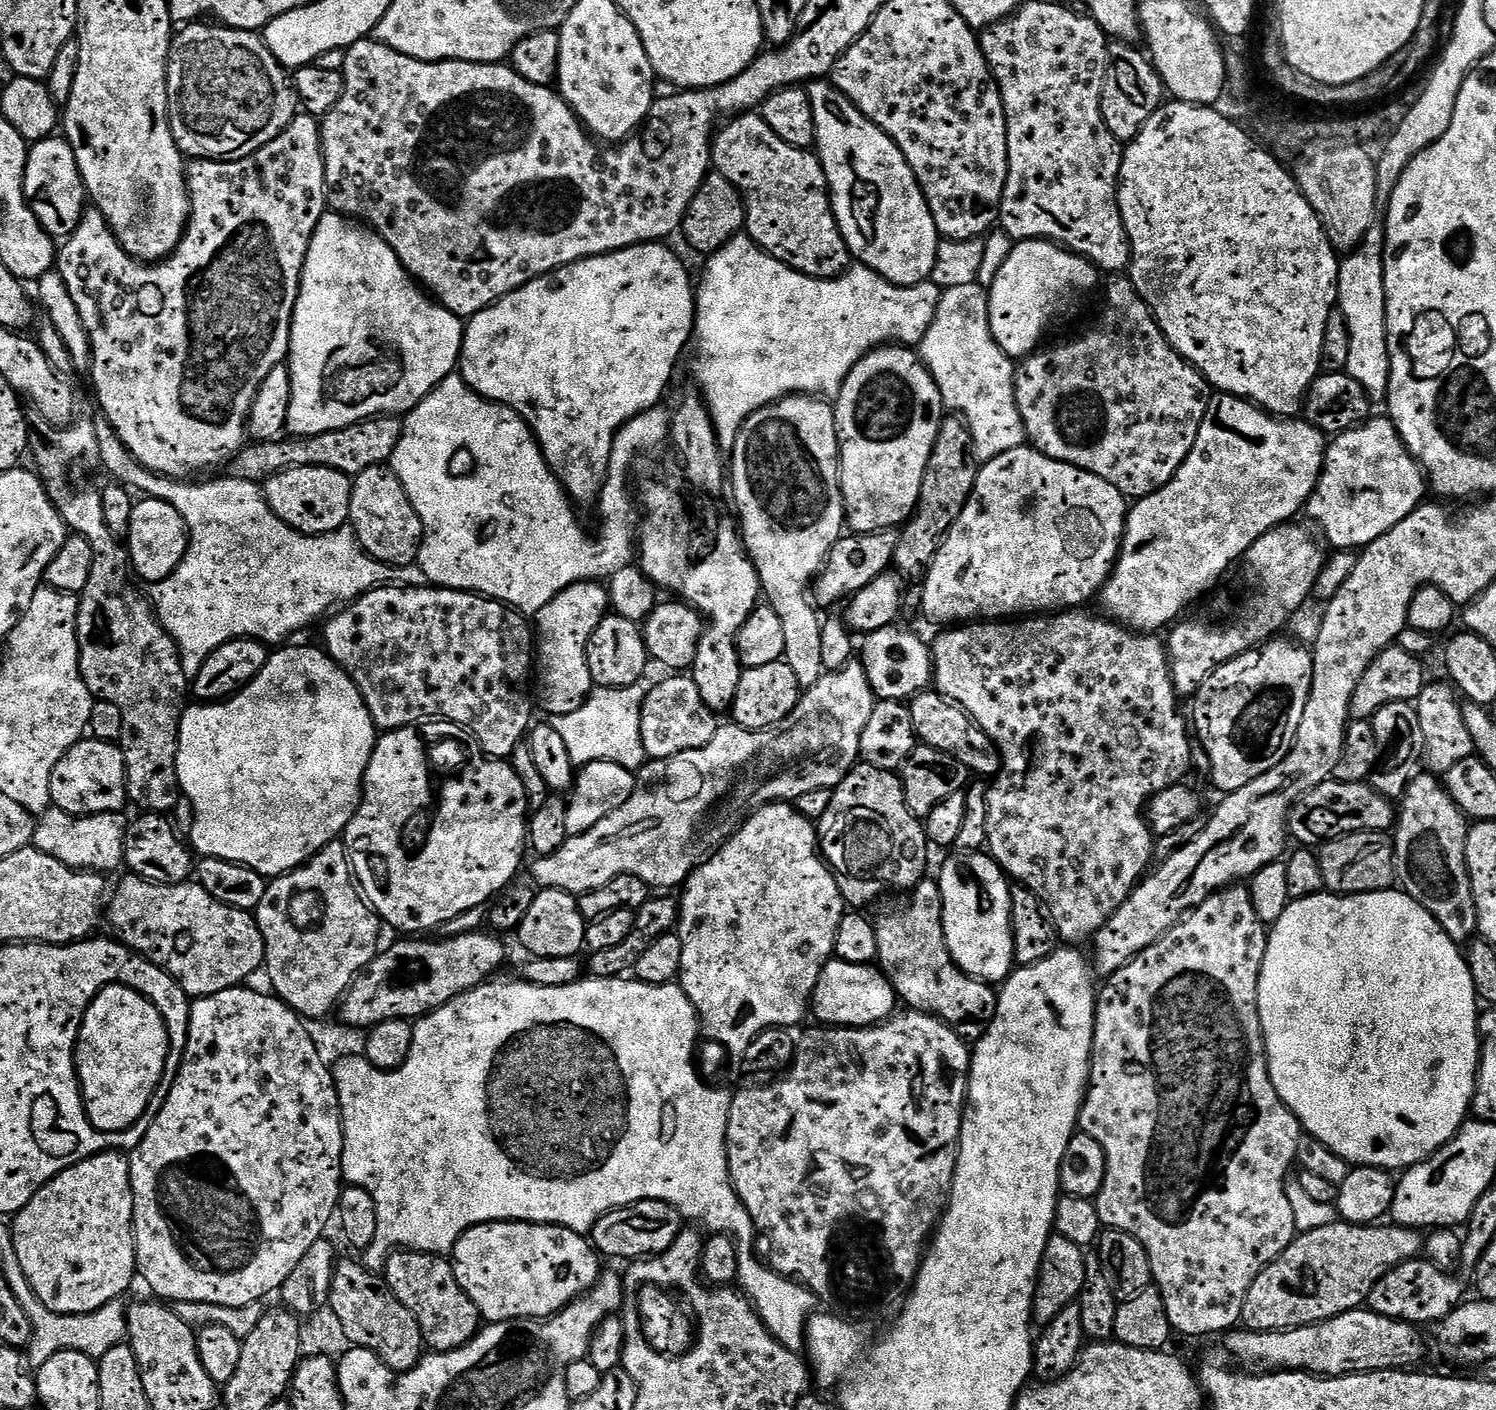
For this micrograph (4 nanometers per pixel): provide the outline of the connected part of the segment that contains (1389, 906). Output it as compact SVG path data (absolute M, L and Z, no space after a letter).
M1325 890L1319 892L1317 896L1293 900L1286 906L1282 918L1278 918L1278 922L1271 925L1268 932L1268 945L1266 946L1266 954L1260 971L1260 981L1258 982L1258 1014L1260 1015L1260 1025L1264 1035L1264 1053L1268 1055L1270 1082L1274 1082L1276 1096L1282 1098L1285 1106L1295 1114L1300 1122L1301 1129L1307 1135L1318 1138L1318 1142L1322 1142L1322 1146L1330 1146L1330 1150L1334 1150L1334 1154L1338 1154L1338 1158L1342 1158L1349 1166L1382 1168L1385 1170L1410 1169L1416 1164L1421 1164L1426 1158L1433 1156L1442 1146L1446 1146L1446 1142L1453 1140L1461 1126L1463 1126L1464 1121L1469 1119L1472 1099L1476 1093L1476 1075L1480 1069L1480 1021L1476 1004L1478 1005L1478 997L1474 990L1474 982L1470 979L1468 962L1461 945L1454 943L1446 934L1446 930L1442 930L1440 923L1420 903L1407 896L1402 890L1363 892L1353 896L1338 896Z

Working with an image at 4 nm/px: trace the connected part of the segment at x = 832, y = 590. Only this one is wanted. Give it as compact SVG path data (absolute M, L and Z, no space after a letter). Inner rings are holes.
M892 530L841 535L840 541L830 550L820 575L814 581L815 603L824 609L830 607L835 600L847 601L858 590L870 586L874 578L885 575L892 568L897 539L897 533Z

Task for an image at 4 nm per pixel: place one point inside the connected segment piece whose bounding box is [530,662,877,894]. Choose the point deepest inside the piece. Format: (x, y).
(684, 807)

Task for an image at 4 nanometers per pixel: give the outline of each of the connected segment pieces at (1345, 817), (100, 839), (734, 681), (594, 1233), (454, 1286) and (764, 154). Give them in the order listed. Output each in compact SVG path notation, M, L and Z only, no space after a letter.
M1330 779L1293 802L1288 811L1288 835L1297 840L1297 845L1319 846L1326 840L1355 832L1388 832L1397 820L1393 801L1387 800L1371 783Z
M53 807L35 821L31 843L40 852L58 858L68 868L91 870L108 874L111 868L124 864L124 834L126 820L115 812L102 812L98 816L67 816L61 808Z
M731 519L720 528L720 548L716 548L716 556L708 560L708 564L695 561L692 566L688 564L676 564L676 552L668 552L668 536L660 532L660 528L648 528L648 532L638 532L638 566L661 589L673 588L675 595L683 603L692 605L701 616L706 618L707 627L700 636L700 645L696 651L696 660L690 669L692 681L698 686L698 694L702 694L702 702L710 706L710 710L717 714L727 713L734 702L734 694L738 694L738 682L740 681L741 667L736 649L736 635L741 626L750 618L750 614L758 607L762 589L756 568L752 559L744 550L744 542L738 531L737 525Z
M643 1200L637 1204L628 1204L625 1208L616 1208L605 1212L598 1222L594 1222L590 1233L590 1243L601 1257L612 1260L639 1262L645 1258L663 1256L682 1231L680 1211L661 1200Z
M397 1250L384 1263L382 1279L388 1289L414 1314L432 1352L449 1352L470 1343L482 1327L479 1310L470 1302L454 1274L451 1263L443 1255L431 1252Z
M749 110L739 113L719 125L718 131L712 138L712 168L722 173L726 178L730 178L730 182L734 182L734 186L739 190L740 196L744 199L746 234L766 255L773 256L775 260L790 266L795 272L801 272L804 276L813 276L815 280L835 280L837 276L843 276L845 272L849 271L850 265L853 263L852 253L849 252L840 233L836 216L832 213L832 197L828 190L828 179L824 173L824 167L820 164L819 156L803 148L790 146L790 142L782 142L782 138L778 138L778 134L774 134L774 130L770 130L770 126L766 126L766 122L760 117L759 111Z

